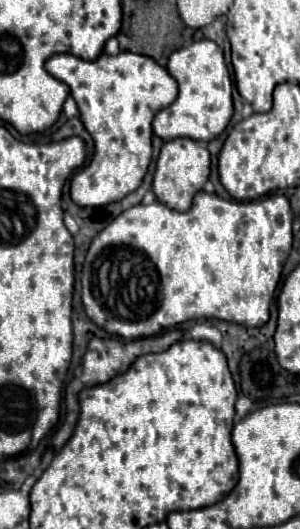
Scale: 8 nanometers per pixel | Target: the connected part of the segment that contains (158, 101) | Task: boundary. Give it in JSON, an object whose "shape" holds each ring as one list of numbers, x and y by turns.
{"shape":[[121,51,119,55,101,53,95,61,85,61,85,59,79,59,75,55,67,55,67,53,65,55,53,55,45,63,45,69,55,79,69,85,71,97,75,99,75,103,79,107,79,117,95,141,95,155,93,155,91,163,87,167,83,167,81,171,77,171,71,179,73,203,79,207,101,207,101,205,115,203,115,201,123,199,125,195,133,193,141,185,141,181,147,173,147,167,151,163,151,155,153,155,151,121,153,121,157,111,169,107,177,97,175,79,167,73,167,69,159,67,151,57,129,53,129,51]]}

